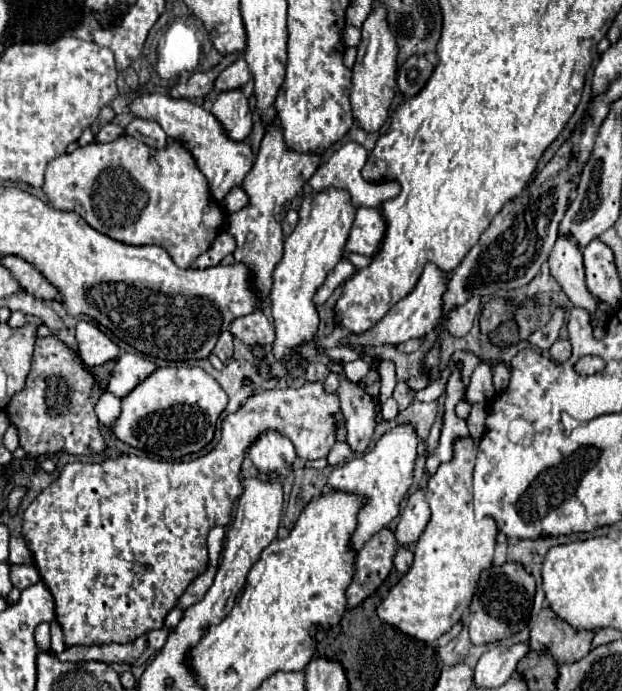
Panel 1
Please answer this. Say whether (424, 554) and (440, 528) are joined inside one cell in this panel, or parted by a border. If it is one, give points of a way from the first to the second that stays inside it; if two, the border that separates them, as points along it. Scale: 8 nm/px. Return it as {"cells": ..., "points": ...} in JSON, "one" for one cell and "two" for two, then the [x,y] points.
{"cells":"one","points":[[430,542]]}

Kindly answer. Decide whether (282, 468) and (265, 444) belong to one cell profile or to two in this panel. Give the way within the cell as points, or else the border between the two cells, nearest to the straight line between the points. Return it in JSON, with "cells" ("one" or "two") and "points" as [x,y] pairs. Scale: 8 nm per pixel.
{"cells":"one","points":[[273,455]]}

